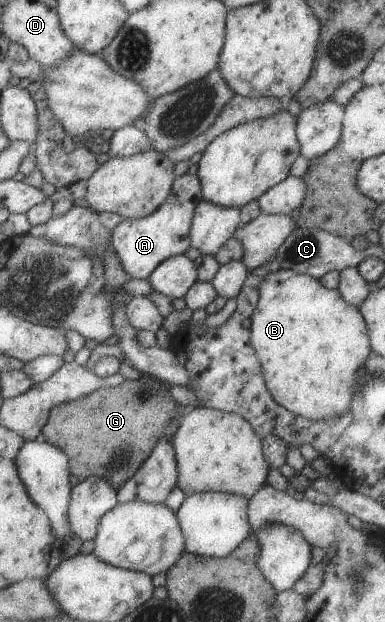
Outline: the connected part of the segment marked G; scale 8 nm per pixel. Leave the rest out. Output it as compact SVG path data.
M141 375L139 379L127 379L121 386L100 388L73 402L54 407L40 439L57 445L70 456L70 472L80 481L95 475L109 481L116 489L120 489L143 466L159 439L167 436L167 424L171 424L171 417L181 417L186 411L185 407L179 406L173 402L173 399L170 385L163 381L159 382L155 377Z

